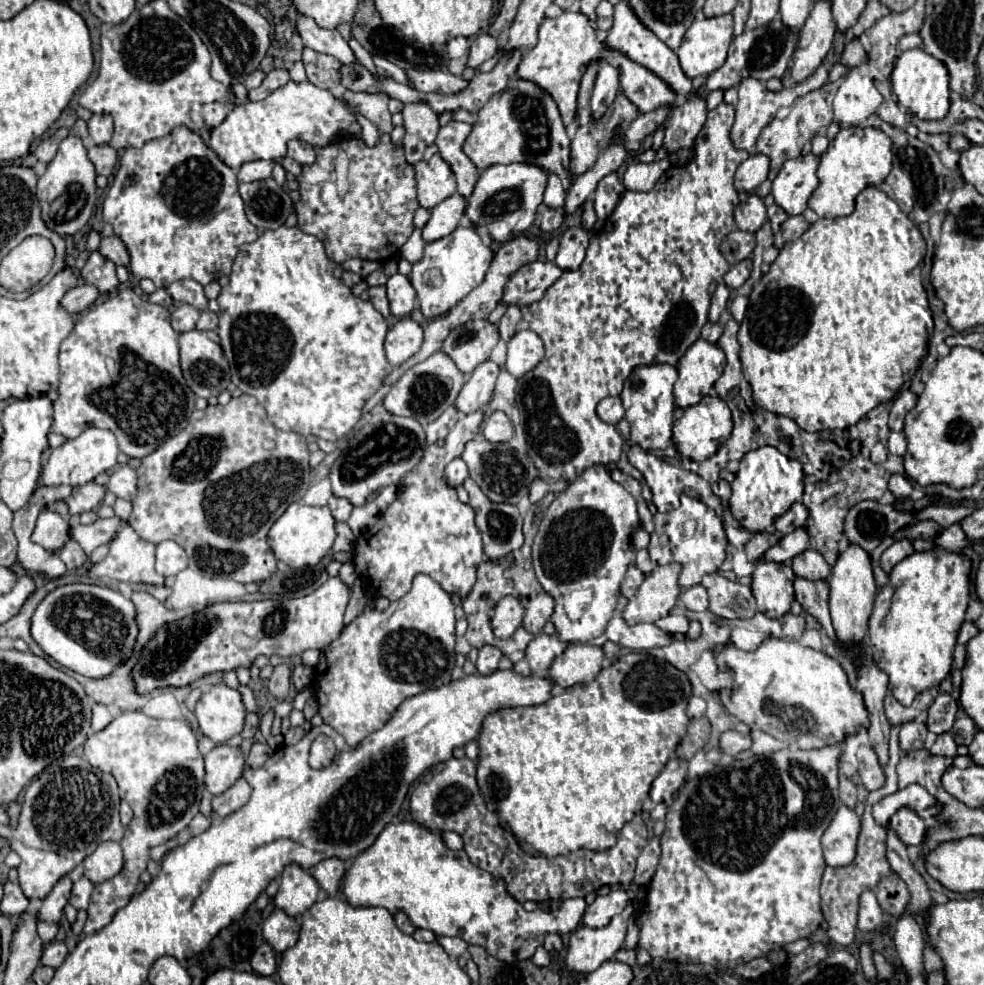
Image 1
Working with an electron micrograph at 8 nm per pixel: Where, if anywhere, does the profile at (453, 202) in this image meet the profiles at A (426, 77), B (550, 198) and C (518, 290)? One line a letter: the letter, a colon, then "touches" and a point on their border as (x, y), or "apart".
A: apart
B: apart
C: apart

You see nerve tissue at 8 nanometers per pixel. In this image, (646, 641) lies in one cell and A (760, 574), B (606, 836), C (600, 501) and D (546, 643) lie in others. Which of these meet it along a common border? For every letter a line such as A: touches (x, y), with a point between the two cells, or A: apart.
A: apart
B: touches (637, 651)
C: touches (604, 628)
D: apart

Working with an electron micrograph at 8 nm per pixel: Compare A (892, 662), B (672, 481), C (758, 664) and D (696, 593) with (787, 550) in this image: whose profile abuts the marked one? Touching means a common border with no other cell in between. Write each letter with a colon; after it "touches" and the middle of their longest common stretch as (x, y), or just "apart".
A: apart
B: apart
C: apart
D: apart

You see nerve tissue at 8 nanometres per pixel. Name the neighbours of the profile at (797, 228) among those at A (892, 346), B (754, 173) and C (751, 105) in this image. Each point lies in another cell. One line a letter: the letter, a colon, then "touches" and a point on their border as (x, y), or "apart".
A: touches (795, 239)
B: apart
C: apart

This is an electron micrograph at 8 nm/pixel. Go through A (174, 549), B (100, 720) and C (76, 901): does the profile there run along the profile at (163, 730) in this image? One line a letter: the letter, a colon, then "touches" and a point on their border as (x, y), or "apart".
A: apart
B: touches (103, 727)
C: touches (90, 897)

